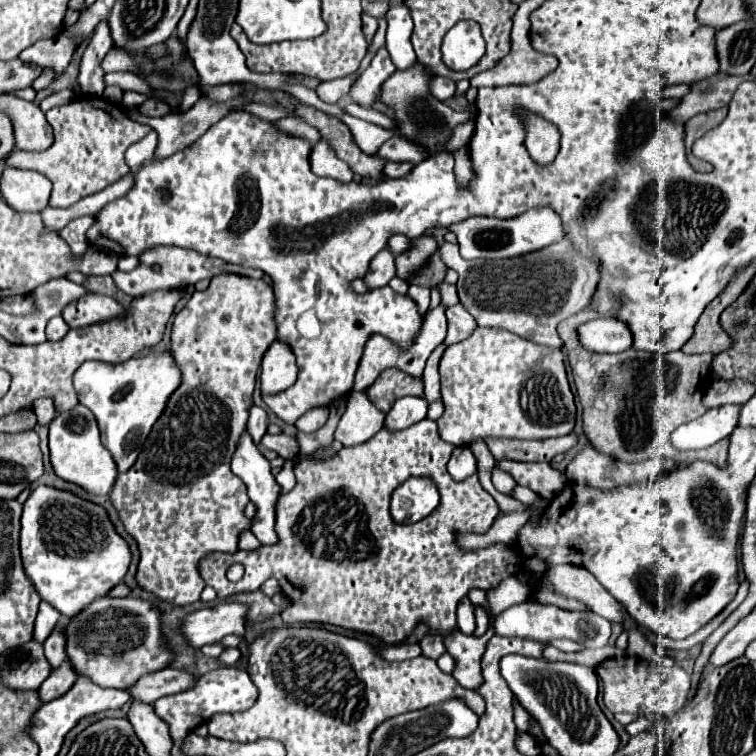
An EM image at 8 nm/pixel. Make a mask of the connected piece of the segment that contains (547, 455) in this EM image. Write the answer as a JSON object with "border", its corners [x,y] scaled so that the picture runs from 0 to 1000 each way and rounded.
{"border":[[[766,575],[718,581],[718,583],[647,583],[644,591],[655,607],[679,610],[729,610],[737,599],[750,599],[766,586]]]}

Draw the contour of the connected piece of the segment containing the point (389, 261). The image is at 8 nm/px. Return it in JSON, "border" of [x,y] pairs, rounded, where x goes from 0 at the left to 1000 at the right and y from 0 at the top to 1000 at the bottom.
{"border":[[[507,329],[493,345],[491,353],[485,358],[485,364],[480,366],[485,382],[499,382],[512,377],[517,369],[522,366],[522,340],[515,329]]]}

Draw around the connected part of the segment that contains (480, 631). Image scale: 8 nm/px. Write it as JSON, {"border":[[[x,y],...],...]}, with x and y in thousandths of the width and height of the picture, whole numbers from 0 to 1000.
{"border":[[[628,802],[628,819],[630,819],[630,832],[627,835],[628,841],[639,840],[647,828],[647,816],[643,807],[636,802]]]}

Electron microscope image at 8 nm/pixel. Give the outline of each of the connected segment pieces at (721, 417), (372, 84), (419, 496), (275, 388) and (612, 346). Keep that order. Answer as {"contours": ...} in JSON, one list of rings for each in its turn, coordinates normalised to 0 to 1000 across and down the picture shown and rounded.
{"contours":[[[[956,536],[938,541],[933,549],[898,562],[888,573],[888,589],[896,597],[922,597],[935,594],[956,578],[967,575],[978,557],[980,536]]],[[[501,65],[499,73],[493,75],[491,86],[483,91],[483,97],[472,104],[472,110],[464,115],[462,128],[480,139],[480,142],[491,142],[491,136],[501,134],[504,126],[504,112],[509,110],[509,104],[515,104],[522,97],[522,86],[515,78],[512,65]]],[[[549,631],[528,642],[517,657],[517,684],[525,692],[549,692],[565,684],[581,668],[581,652],[573,636]]],[[[361,451],[345,480],[345,517],[369,520],[393,501],[390,467],[382,454]]],[[[782,422],[763,433],[769,459],[784,467],[819,467],[835,459],[837,448],[827,427],[811,422]]]]}

